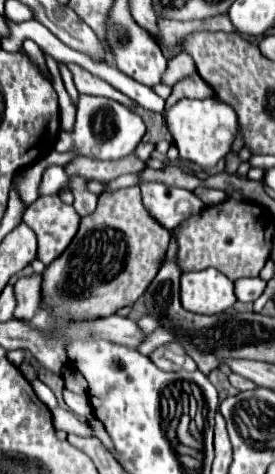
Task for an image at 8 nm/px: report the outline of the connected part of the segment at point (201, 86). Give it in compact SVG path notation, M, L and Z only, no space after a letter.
M193 74L176 83L172 94L166 99L165 108L162 111L164 125L166 124L166 110L182 98L204 99L214 94L212 88L202 80L198 74Z

